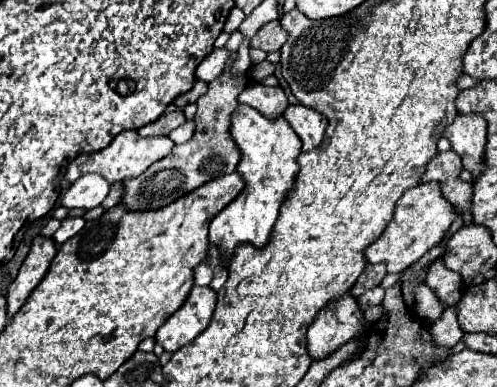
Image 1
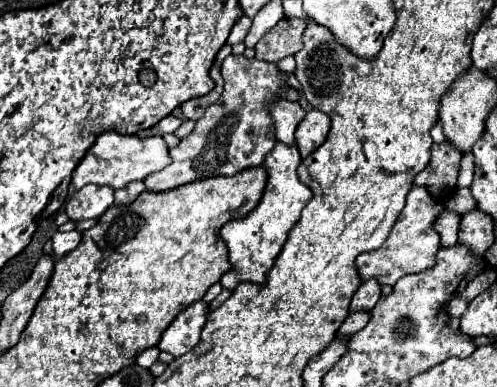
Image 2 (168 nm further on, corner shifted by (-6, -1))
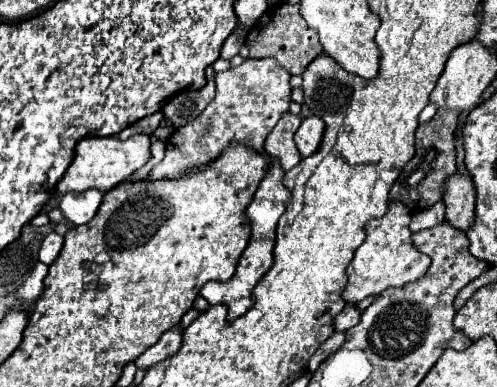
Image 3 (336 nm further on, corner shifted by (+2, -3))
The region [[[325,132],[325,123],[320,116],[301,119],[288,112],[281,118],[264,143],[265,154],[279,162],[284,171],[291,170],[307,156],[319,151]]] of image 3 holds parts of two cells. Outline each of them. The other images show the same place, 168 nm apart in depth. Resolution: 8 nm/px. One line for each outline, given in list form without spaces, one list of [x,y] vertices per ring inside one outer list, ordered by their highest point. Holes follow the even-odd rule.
[[[288,112],[266,136],[263,146],[265,154],[268,154],[271,160],[279,162],[284,171],[291,170],[303,160],[303,156],[300,155],[294,142],[294,135],[296,135],[301,122],[302,119],[299,115]]]
[[[312,115],[302,119],[298,127],[294,142],[303,158],[315,154],[319,151],[325,132],[325,123],[320,116]]]

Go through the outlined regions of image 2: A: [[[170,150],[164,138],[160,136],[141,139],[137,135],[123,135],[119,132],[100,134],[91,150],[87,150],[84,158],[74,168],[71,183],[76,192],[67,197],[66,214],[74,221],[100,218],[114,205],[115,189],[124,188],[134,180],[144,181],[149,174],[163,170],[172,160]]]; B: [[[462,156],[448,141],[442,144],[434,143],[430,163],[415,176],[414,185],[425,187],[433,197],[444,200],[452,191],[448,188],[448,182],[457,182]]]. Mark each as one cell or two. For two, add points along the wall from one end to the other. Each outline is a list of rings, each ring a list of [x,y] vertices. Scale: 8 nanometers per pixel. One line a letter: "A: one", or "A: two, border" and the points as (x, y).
A: two, border (114, 189), (111, 186), (91, 182), (76, 190)
B: one

